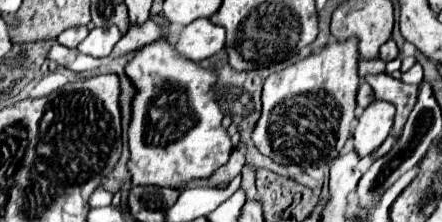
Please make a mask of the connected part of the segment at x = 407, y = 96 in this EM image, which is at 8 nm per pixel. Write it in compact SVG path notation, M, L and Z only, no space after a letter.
M379 73L379 75L365 75L365 81L373 87L375 91L375 99L383 99L389 101L397 107L397 115L395 115L395 125L393 125L393 133L395 137L399 137L407 115L411 113L411 109L415 107L417 101L417 85L405 85L399 79L389 77L387 73Z

